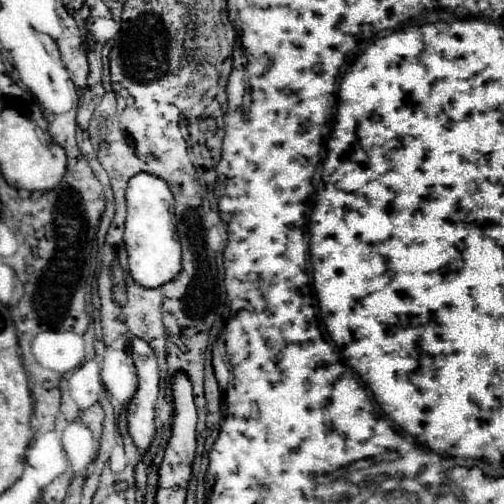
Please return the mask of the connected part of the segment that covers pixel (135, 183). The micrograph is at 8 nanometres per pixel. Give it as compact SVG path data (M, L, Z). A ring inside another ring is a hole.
M139 173L127 187L127 221L125 221L125 247L129 257L129 273L133 281L145 289L161 287L175 281L181 273L181 243L175 235L173 195L167 183L155 175Z

